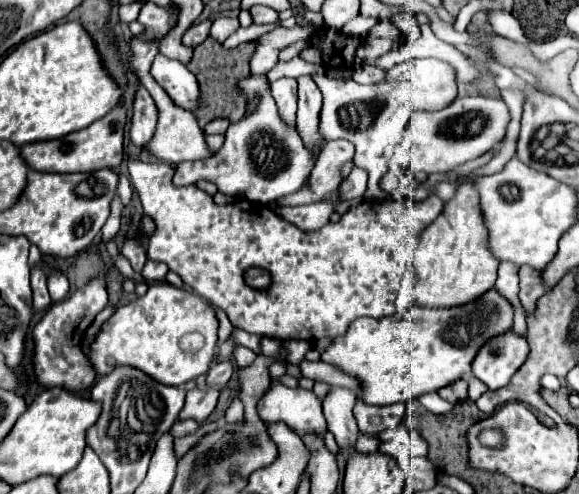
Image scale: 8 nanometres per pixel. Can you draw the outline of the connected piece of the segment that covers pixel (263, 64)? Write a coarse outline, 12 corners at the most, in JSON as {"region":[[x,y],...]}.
{"region":[[275,28],[257,38],[251,72],[267,74],[281,48],[311,38],[309,28]]}

